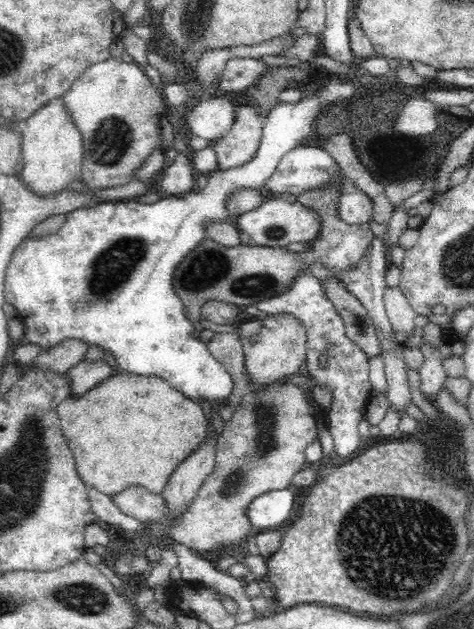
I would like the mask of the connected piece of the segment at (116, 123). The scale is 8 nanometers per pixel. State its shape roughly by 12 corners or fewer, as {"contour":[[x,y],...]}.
{"contour":[[135,63],[89,66],[62,98],[93,189],[131,181],[166,105]]}

